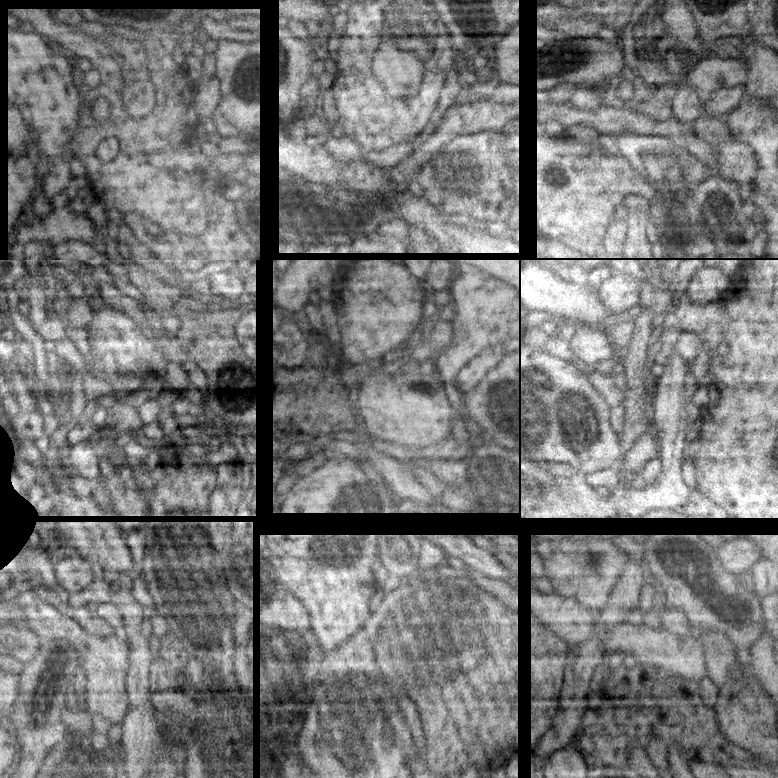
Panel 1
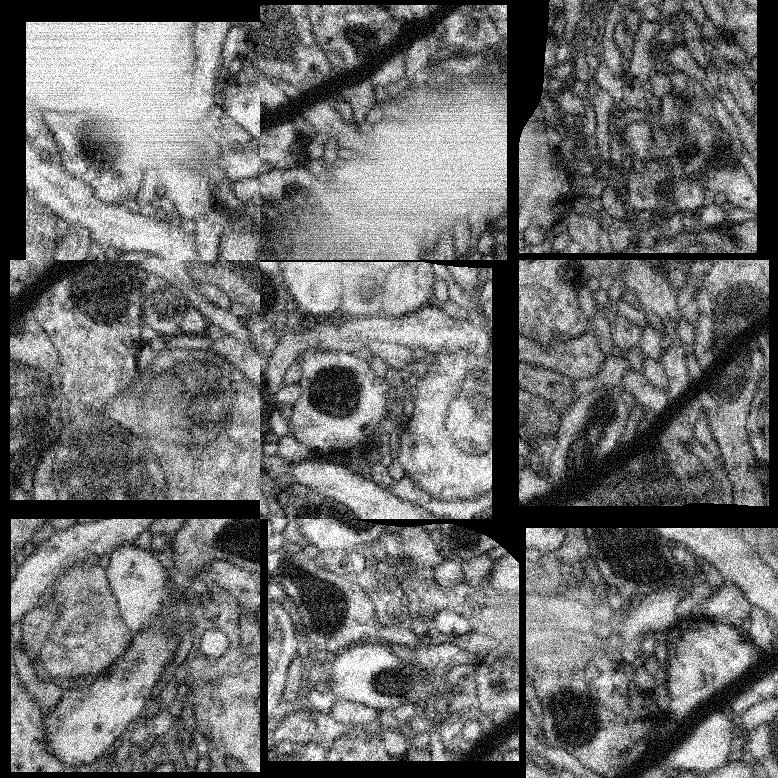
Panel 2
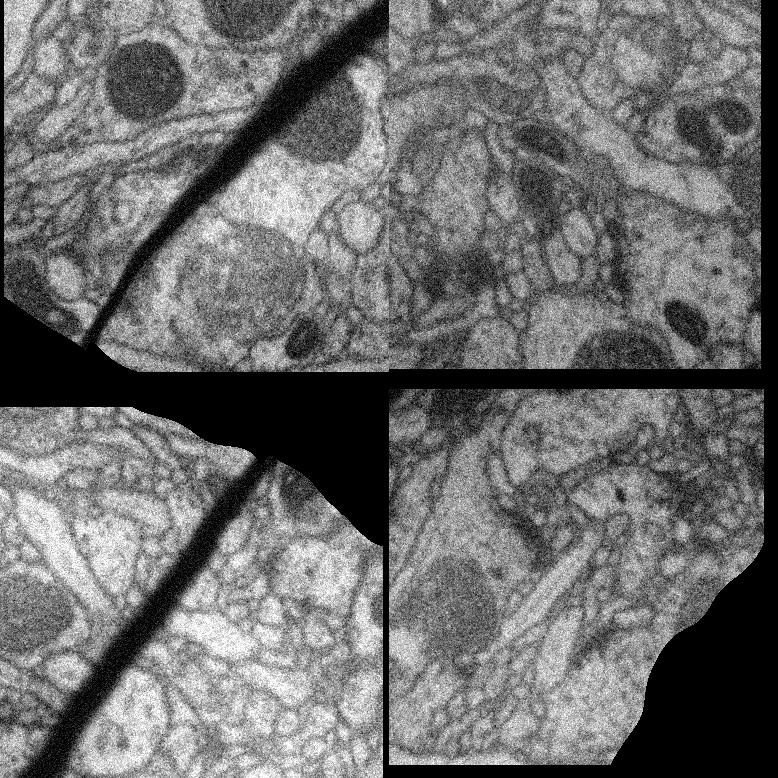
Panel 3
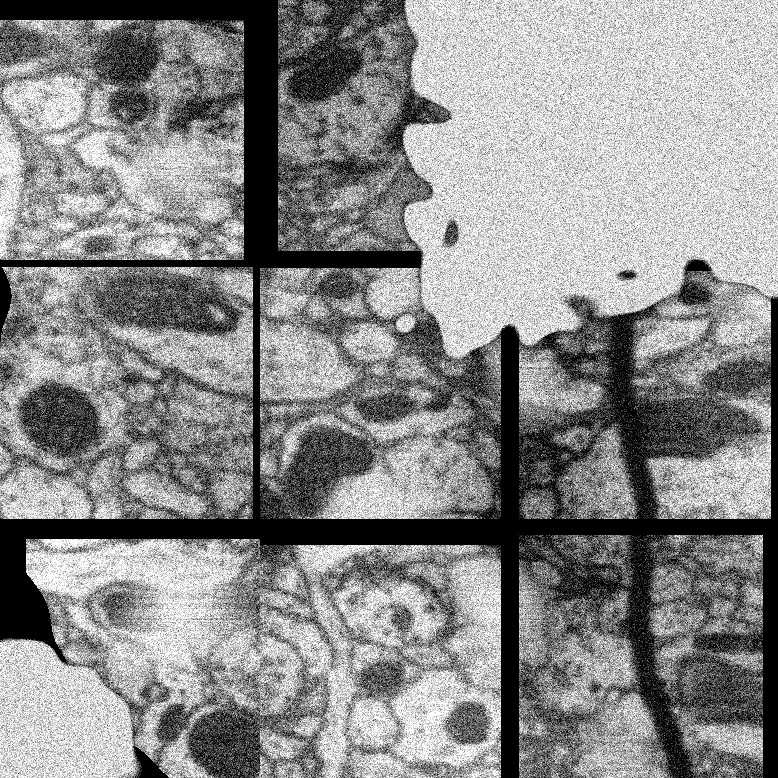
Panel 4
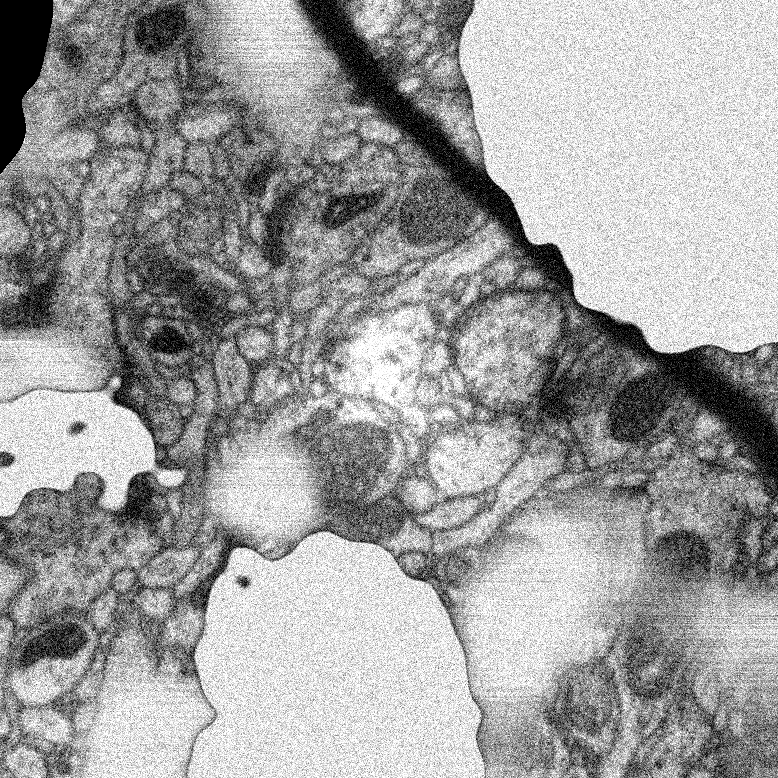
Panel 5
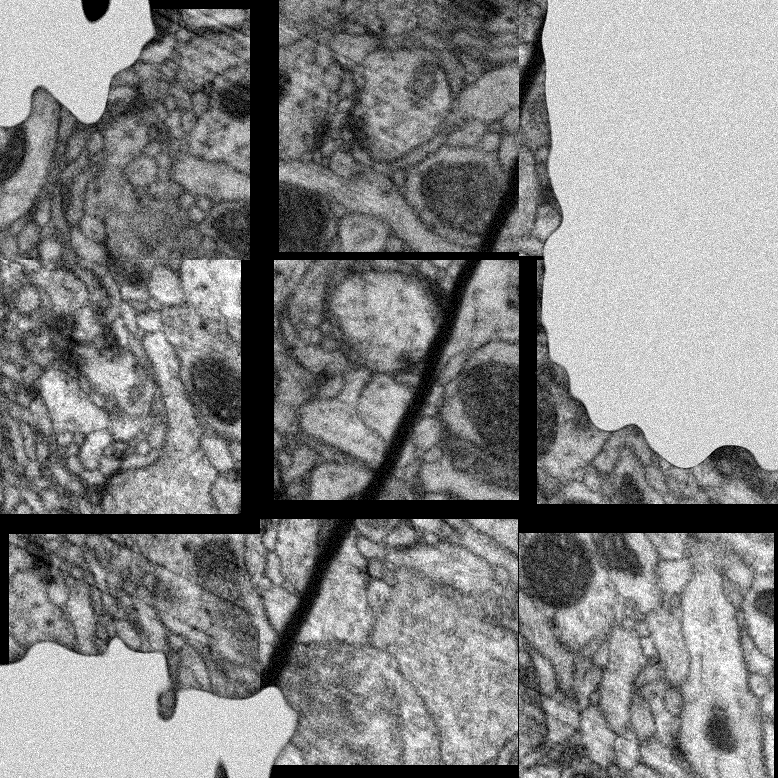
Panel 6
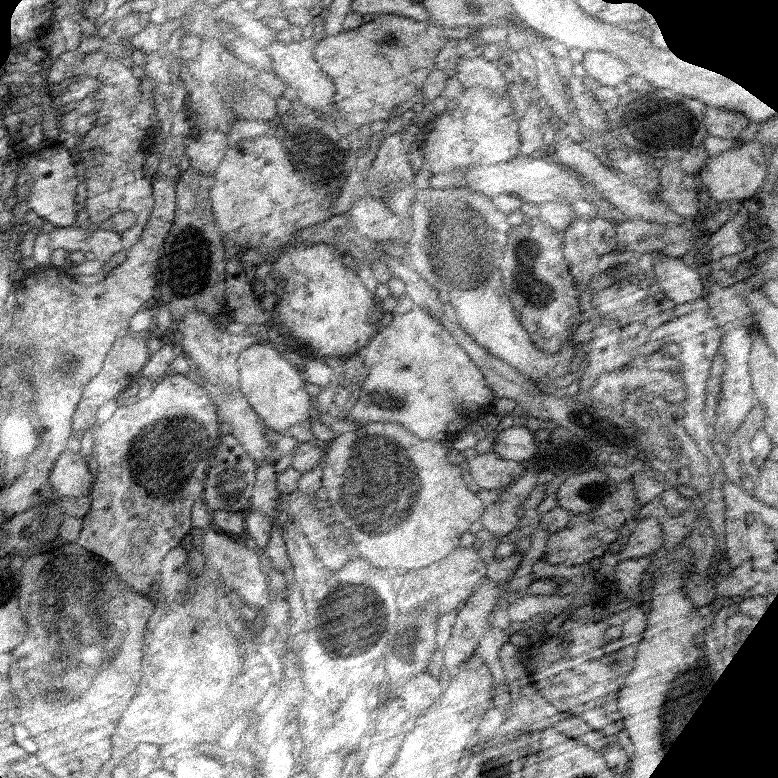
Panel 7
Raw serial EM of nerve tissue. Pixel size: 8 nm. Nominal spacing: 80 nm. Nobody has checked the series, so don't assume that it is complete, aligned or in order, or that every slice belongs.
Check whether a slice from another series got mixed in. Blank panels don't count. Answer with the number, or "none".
4

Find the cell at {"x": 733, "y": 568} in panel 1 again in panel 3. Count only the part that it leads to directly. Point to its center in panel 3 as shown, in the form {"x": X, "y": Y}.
{"x": 50, "y": 63}

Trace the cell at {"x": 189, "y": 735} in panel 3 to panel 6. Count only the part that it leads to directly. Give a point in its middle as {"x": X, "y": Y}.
{"x": 165, "y": 284}

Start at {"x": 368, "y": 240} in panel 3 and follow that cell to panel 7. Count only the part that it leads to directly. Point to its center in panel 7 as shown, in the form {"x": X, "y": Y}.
{"x": 70, "y": 478}

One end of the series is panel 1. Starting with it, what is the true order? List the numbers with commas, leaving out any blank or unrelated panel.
1, 2, 5, 6, 7, 3

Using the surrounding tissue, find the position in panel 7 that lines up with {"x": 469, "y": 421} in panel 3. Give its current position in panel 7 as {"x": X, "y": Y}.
{"x": 162, "y": 267}

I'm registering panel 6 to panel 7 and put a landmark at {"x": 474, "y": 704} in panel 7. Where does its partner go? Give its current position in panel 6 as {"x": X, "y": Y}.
{"x": 709, "y": 555}

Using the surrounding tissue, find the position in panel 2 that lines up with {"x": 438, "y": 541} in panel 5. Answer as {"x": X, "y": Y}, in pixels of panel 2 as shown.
{"x": 187, "y": 269}

